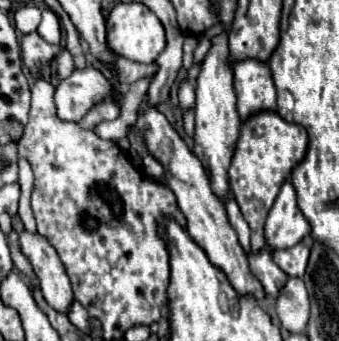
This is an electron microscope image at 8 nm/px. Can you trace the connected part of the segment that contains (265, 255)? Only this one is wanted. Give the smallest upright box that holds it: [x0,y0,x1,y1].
[248,248,286,298]

